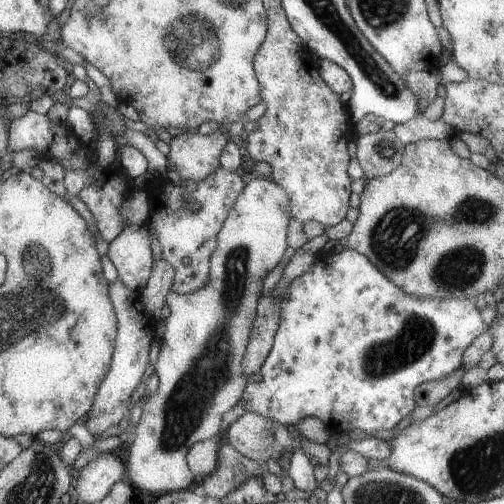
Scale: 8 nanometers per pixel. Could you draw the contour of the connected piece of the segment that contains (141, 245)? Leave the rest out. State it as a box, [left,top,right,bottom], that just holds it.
[107,222,152,297]

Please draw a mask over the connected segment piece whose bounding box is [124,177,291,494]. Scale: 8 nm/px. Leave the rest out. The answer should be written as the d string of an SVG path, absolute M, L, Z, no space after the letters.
M268 177L253 178L243 185L216 234L216 246L209 257L208 277L204 285L187 294L171 290L167 293L164 302L170 308L170 313L163 318L165 331L158 340L160 347L154 364L158 387L144 402L141 416L134 425L134 438L128 445L124 468L125 477L135 487L163 494L193 485L193 475L186 463L187 451L193 443L218 434L221 414L235 406L249 381L242 371L242 356L250 337L263 279L273 270L287 248L290 219L290 204L285 190Z

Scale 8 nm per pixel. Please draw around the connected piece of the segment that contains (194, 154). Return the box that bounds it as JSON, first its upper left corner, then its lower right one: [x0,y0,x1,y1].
[165,130,229,182]

